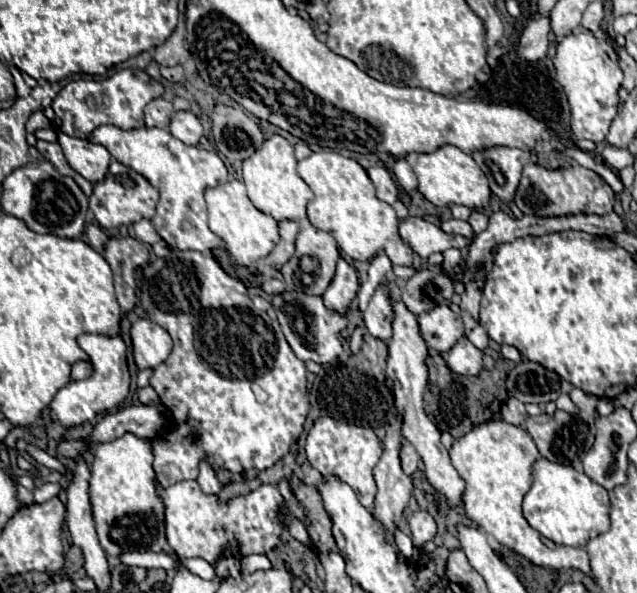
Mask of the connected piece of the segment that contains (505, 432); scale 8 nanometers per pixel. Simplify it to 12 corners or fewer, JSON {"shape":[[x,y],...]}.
{"shape":[[490,420],[449,456],[463,510],[535,566],[591,575],[585,548],[549,550],[521,514],[541,456]]}

